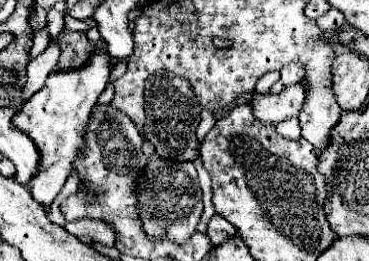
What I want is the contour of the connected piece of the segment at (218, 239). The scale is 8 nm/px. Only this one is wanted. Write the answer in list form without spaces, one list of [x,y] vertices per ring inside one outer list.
[[[215,213],[215,215],[211,217],[209,227],[207,227],[207,235],[209,235],[209,239],[211,239],[213,245],[223,243],[227,237],[233,237],[235,233],[237,233],[235,227],[233,227],[229,221],[225,221],[221,215]]]

